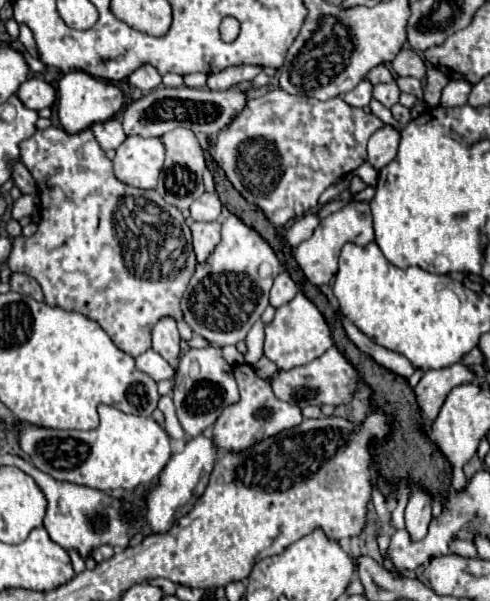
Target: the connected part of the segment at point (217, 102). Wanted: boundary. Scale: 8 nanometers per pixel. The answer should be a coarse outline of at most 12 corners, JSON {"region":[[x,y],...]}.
{"region":[[166,88],[132,102],[126,136],[178,126],[218,134],[246,106],[240,90]]}

